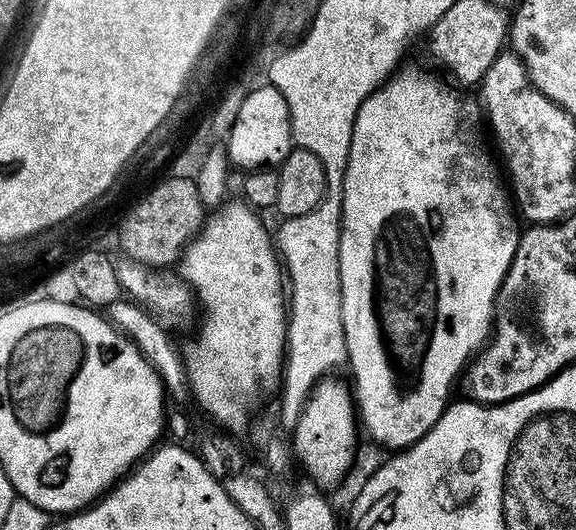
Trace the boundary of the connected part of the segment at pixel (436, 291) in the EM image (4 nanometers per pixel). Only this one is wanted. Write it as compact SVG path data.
M405 67L395 70L382 86L367 97L364 105L360 105L354 122L348 169L342 182L340 289L346 357L350 375L354 378L352 394L361 430L365 434L367 431L380 446L394 447L390 449L410 447L420 437L424 437L424 433L428 433L432 425L436 425L436 421L451 402L450 390L453 389L454 382L457 379L459 382L468 360L491 338L494 300L498 297L498 290L502 288L502 282L508 273L508 265L516 253L520 234L520 227L514 224L516 211L504 186L499 164L490 160L485 145L481 143L482 131L478 128L478 122L483 122L484 115L480 110L479 100L461 95L457 86L445 87L436 76L429 75L418 67Z

